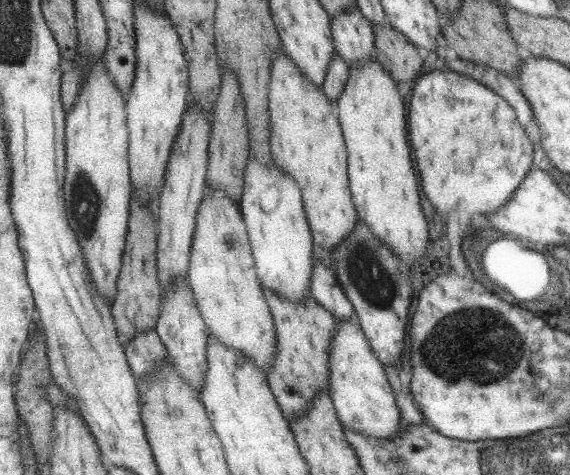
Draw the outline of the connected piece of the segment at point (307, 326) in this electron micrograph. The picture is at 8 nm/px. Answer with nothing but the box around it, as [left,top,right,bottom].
[261,288,335,421]

